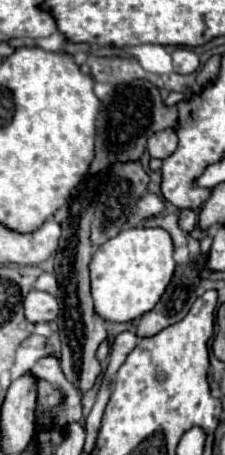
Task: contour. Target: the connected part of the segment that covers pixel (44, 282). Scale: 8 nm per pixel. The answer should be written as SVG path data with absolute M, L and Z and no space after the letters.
M42 273L42 275L36 279L34 287L40 289L40 291L56 293L56 279L54 279L54 275L50 275L50 273Z

